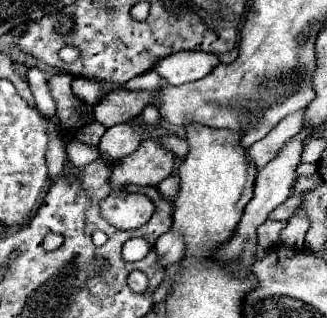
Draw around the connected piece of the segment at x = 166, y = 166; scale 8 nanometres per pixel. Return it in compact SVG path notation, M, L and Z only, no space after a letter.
M143 139L139 149L113 163L111 185L159 185L173 173L175 157L157 139Z

